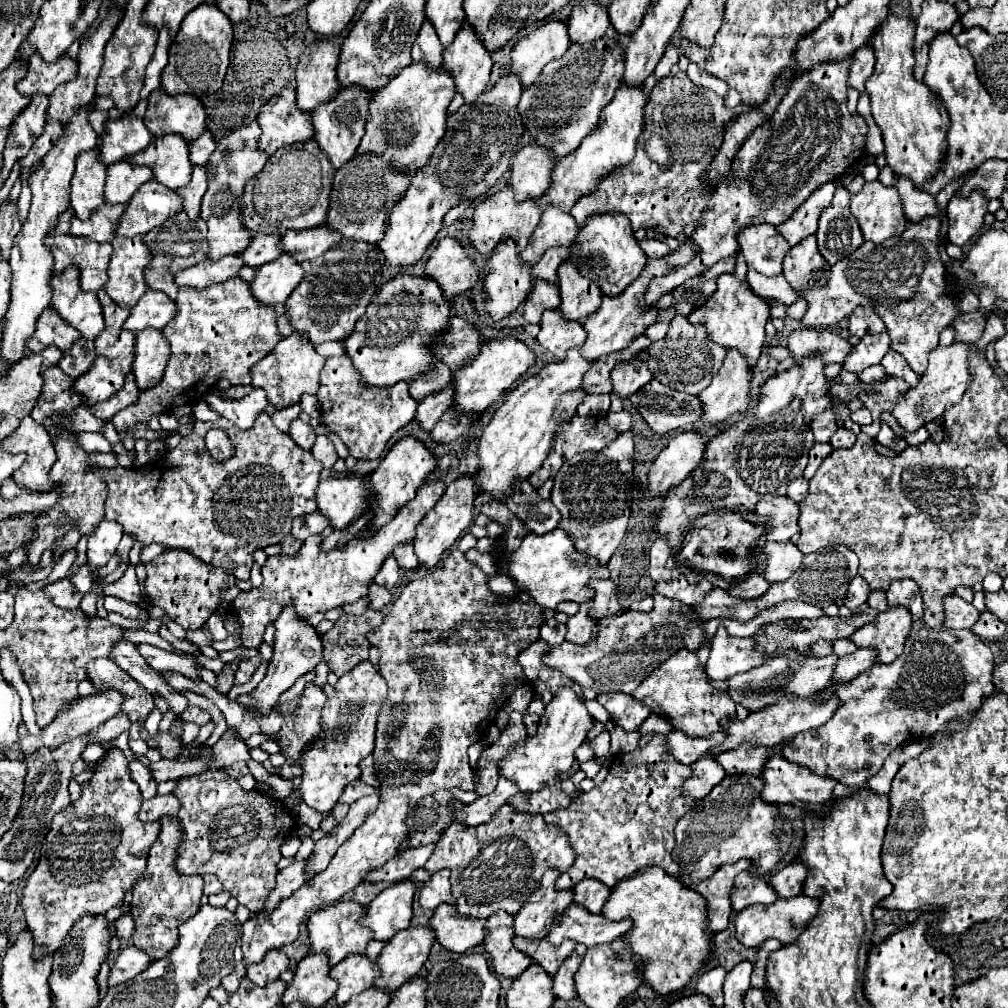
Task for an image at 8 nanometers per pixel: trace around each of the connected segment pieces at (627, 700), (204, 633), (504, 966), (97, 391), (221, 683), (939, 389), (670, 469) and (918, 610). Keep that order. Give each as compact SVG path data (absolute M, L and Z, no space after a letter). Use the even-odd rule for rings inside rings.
M602 692L598 694L598 702L606 708L612 722L628 732L638 730L642 722L650 716L648 708L644 708L640 700L632 700L632 696L624 692Z
M198 628L198 630L194 630L194 632L188 632L186 640L188 640L188 642L194 642L194 644L198 644L198 646L210 646L210 644L212 644L212 634L210 634L210 630Z
M504 910L494 912L488 918L486 928L488 928L488 934L484 938L484 946L492 958L494 972L508 976L508 978L520 976L532 964L532 958L524 956L524 952L516 950L512 944L512 940L514 940L512 914L508 914Z
M100 288L98 292L98 300L102 304L102 312L104 312L104 320L106 320L106 328L104 332L94 340L96 346L96 362L94 366L82 374L80 378L74 380L74 390L84 394L88 398L88 404L98 404L108 400L110 396L114 396L122 384L124 384L124 376L128 372L132 372L132 356L134 356L134 346L136 346L136 332L128 332L124 330L124 320L128 318L128 308L120 308L108 294L104 288Z
M238 660L228 662L226 670L224 670L222 674L218 674L218 684L216 684L216 690L218 690L218 692L228 694L228 690L234 686L234 672L236 672L236 666L238 666Z
M954 342L954 344L946 346L946 348L944 346L936 346L932 350L928 370L922 376L920 384L916 388L910 388L906 392L906 396L904 396L904 402L896 404L890 410L892 416L900 422L902 428L906 428L908 432L914 432L920 426L926 426L928 422L940 418L948 406L954 406L962 398L964 390L972 382L972 372L968 368L968 356L972 354L972 348L974 348L974 344L956 344ZM918 402L922 402L922 410L920 412L916 412L916 408L914 408Z
M688 430L676 434L650 468L648 484L652 494L666 492L696 470L704 462L704 448L706 438L702 432Z
M894 580L886 592L888 606L902 604L912 612L914 620L920 620L924 616L924 600L920 596L920 586L914 580Z

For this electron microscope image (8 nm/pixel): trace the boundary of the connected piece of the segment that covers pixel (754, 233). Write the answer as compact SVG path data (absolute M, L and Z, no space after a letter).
M758 224L744 228L738 236L748 268L754 268L764 276L782 274L782 260L790 250L790 244L780 236L778 228L772 228L772 224Z

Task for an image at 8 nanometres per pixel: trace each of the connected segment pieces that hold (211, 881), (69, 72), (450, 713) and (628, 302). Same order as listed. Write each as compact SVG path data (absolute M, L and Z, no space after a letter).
M204 876L204 894L206 896L218 894L222 890L224 890L224 886L220 884L220 880L216 880L216 876Z
M34 52L30 56L26 78L22 78L18 82L18 90L26 96L32 96L36 92L42 92L48 96L54 92L56 86L60 86L68 80L74 80L76 72L78 72L78 64L72 58L68 58L66 54L60 56L60 60L50 64Z
M452 550L430 574L408 582L400 598L392 606L388 606L384 624L368 632L368 642L380 650L378 668L388 682L388 692L392 698L396 698L390 698L378 716L376 748L372 752L376 760L374 768L382 780L380 806L338 848L328 868L314 874L314 878L308 884L302 884L290 898L284 898L280 906L272 910L272 914L260 916L256 912L242 924L244 958L240 970L234 970L222 980L222 988L228 994L236 992L248 964L264 960L268 950L292 944L300 936L300 928L308 912L328 906L328 902L334 904L340 896L354 890L368 876L368 872L380 868L394 856L398 844L408 836L406 818L422 798L434 794L438 788L474 790L474 772L468 764L468 746L484 738L490 722L494 722L494 716L504 706L508 696L518 686L526 684L524 672L516 662L516 656L536 640L538 628L544 622L540 606L522 604L518 598L514 600L508 596L496 596L486 586L486 580L488 576L480 568L470 564L464 558L464 552Z
M682 242L678 246L678 250L662 256L662 258L656 258L656 260L648 260L646 268L642 270L642 274L632 282L628 284L628 288L620 294L620 296L614 296L614 298L608 298L608 296L602 296L602 304L598 308L598 312L594 312L592 316L584 318L582 320L582 326L586 328L588 332L588 338L582 346L582 356L588 358L588 360L598 360L602 354L610 354L610 352L620 352L624 350L634 338L638 338L640 334L646 332L648 326L652 326L658 318L658 308L652 304L652 306L646 306L644 304L644 288L656 278L656 276L664 276L668 274L668 270L672 268L678 268L678 266L684 266L692 260L692 256L696 254L696 248L692 242Z

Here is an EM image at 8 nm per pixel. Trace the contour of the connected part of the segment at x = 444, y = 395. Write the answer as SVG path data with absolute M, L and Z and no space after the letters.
M448 384L448 388L444 388L444 392L436 392L436 396L428 396L420 402L416 418L422 422L422 426L426 430L432 430L436 426L436 422L440 420L440 416L454 404L454 392L452 392L452 384Z

